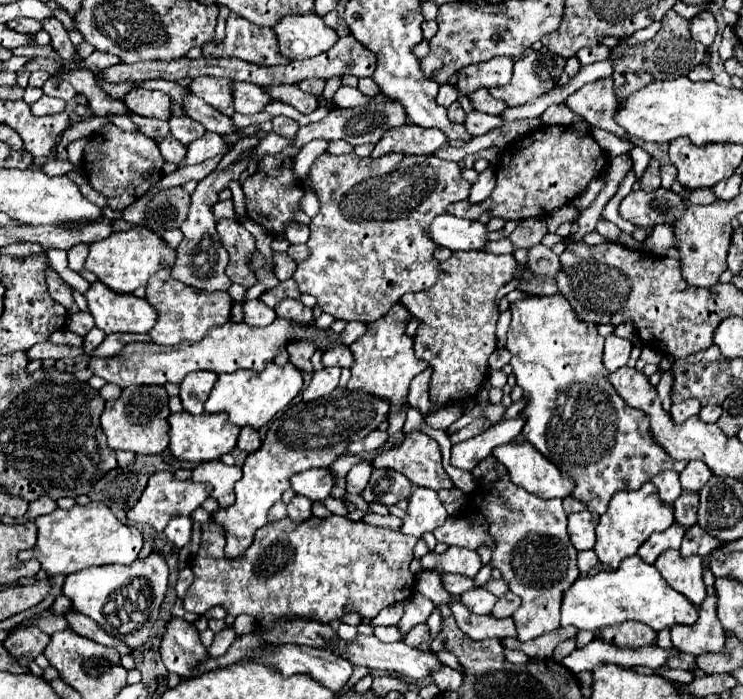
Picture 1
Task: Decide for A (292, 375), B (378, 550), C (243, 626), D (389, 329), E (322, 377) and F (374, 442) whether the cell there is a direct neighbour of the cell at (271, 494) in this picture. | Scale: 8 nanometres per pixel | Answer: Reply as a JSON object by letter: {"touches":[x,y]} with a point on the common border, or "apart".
{"A":{"touches":[281,410]},"B":{"touches":[224,539]},"C":"apart","D":{"touches":[372,394]},"E":{"touches":[318,398]},"F":{"touches":[360,439]}}

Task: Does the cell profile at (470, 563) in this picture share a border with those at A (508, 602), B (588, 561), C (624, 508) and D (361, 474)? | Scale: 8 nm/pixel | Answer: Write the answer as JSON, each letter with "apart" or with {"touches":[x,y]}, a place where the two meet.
{"A":"apart","B":"apart","C":"apart","D":"apart"}

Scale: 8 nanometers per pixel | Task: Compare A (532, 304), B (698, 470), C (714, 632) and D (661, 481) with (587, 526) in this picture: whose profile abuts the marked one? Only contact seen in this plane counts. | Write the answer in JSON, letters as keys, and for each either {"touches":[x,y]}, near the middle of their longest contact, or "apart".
{"A":{"touches":[593,512]},"B":"apart","C":"apart","D":"apart"}

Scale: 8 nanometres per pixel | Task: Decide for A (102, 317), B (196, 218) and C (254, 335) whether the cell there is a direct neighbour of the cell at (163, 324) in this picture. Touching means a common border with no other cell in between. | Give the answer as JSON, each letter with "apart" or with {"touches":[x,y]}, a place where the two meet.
{"A":{"touches":[154,310]},"B":{"touches":[191,286]},"C":{"touches":[187,340]}}

